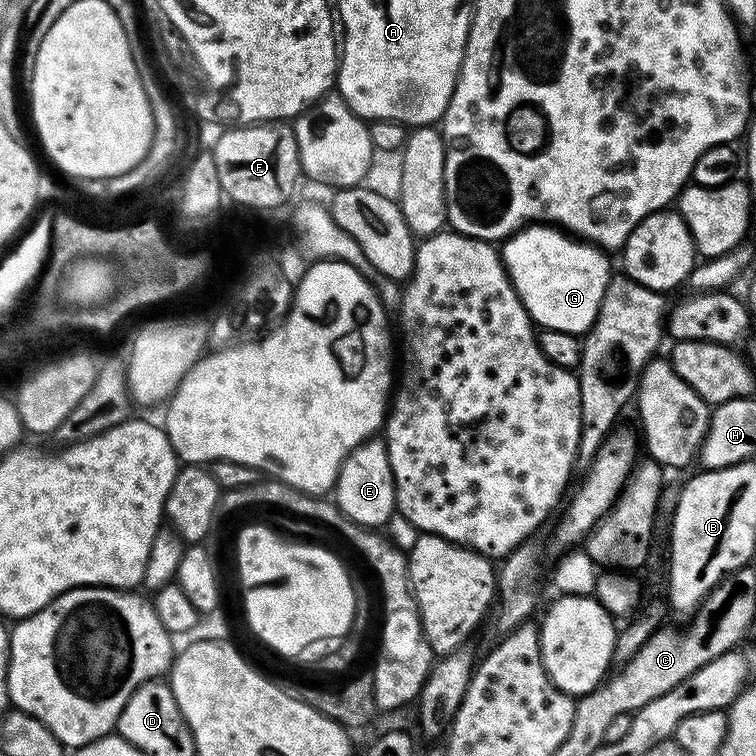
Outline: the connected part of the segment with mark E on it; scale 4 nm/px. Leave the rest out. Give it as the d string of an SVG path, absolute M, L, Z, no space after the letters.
M373 438L359 444L344 459L334 489L334 503L349 518L363 528L380 530L396 512L396 483L392 477L392 467L388 457L388 445L383 439Z

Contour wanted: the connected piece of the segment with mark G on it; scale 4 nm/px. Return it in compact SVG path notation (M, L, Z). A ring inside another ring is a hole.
M537 222L520 229L503 241L499 254L518 298L524 303L524 309L541 329L550 332L587 333L596 321L596 315L602 306L602 298L606 294L606 286L614 275L614 269L608 265L609 253L559 227Z

